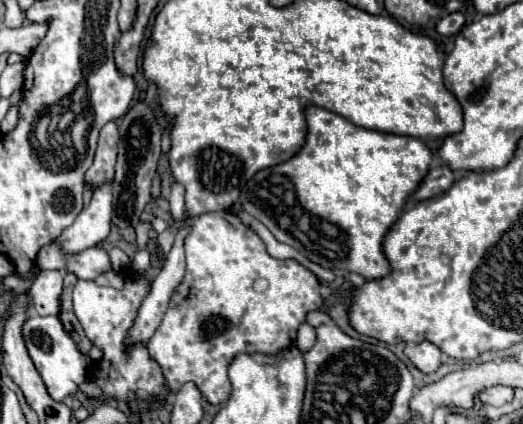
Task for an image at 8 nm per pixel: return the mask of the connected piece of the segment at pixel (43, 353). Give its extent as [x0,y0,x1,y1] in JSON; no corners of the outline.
[23,316,87,400]

